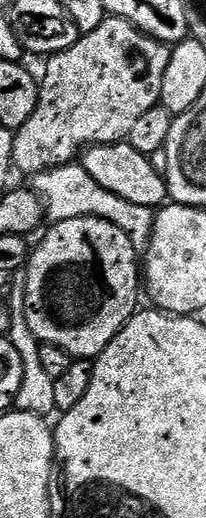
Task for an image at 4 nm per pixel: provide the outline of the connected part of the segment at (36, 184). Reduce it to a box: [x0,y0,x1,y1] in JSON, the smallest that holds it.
[30,164,155,251]

